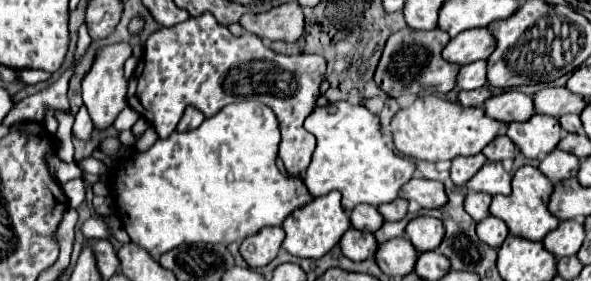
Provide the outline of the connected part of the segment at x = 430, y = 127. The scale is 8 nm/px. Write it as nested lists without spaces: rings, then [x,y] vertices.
[[[420,96],[408,108],[402,108],[392,120],[394,146],[408,158],[440,162],[452,160],[456,156],[474,156],[484,150],[504,128],[504,122],[498,122],[486,116],[484,108],[464,108],[460,104],[448,102],[438,96]]]

